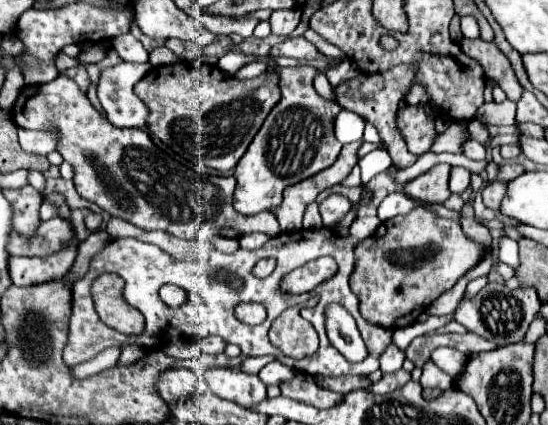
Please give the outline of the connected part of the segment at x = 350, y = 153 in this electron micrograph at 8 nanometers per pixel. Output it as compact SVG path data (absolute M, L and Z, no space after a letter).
M363 141L345 145L341 149L337 163L333 163L327 171L319 171L319 175L313 175L311 179L305 179L303 183L297 183L295 187L289 187L283 193L283 203L271 211L271 213L275 213L275 217L281 225L281 231L291 233L291 231L301 229L301 221L303 221L303 213L305 213L307 205L313 203L321 191L343 183L343 179L359 163L357 151L361 145L363 145Z

